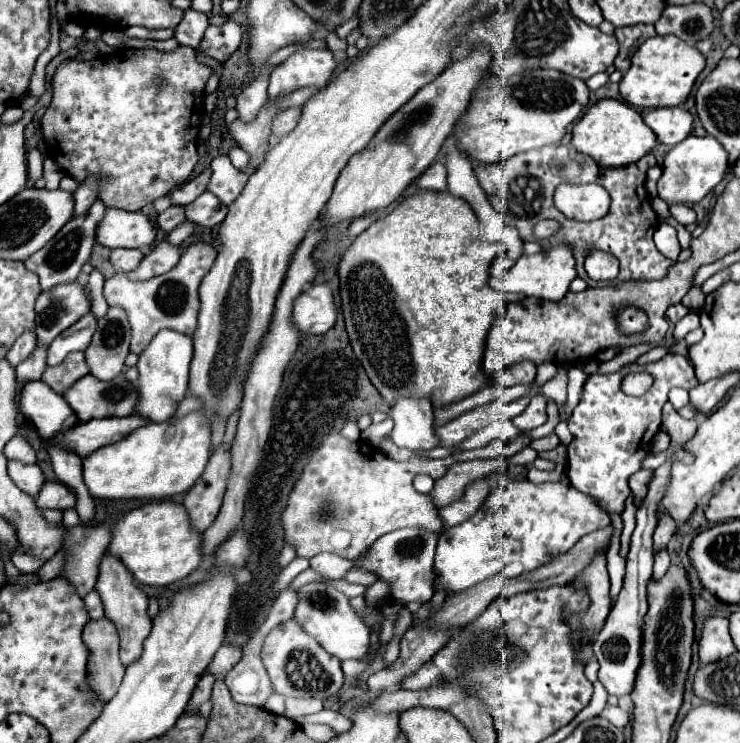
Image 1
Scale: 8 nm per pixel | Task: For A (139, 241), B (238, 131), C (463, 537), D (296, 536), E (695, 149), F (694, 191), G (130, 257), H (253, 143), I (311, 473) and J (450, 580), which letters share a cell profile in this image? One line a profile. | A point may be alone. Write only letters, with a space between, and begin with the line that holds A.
A
B H
C J
D I
E F
G

